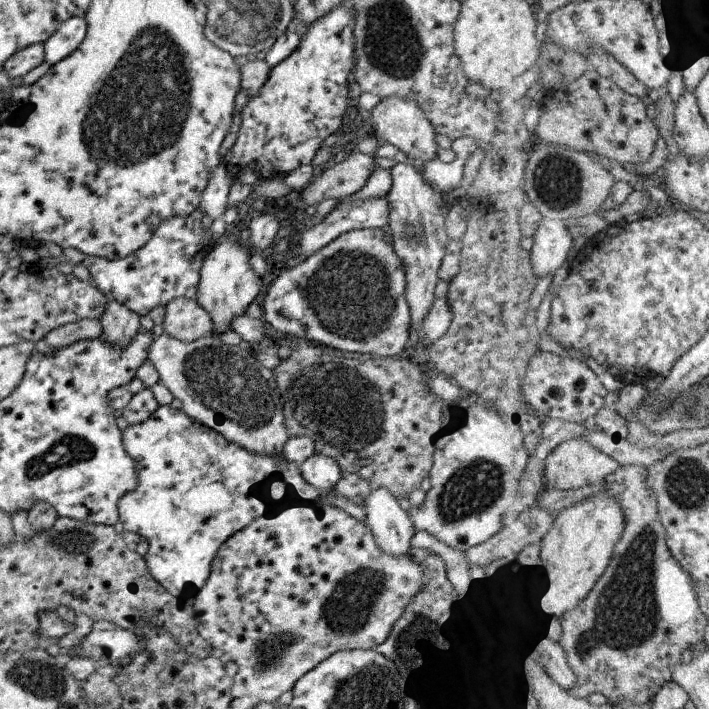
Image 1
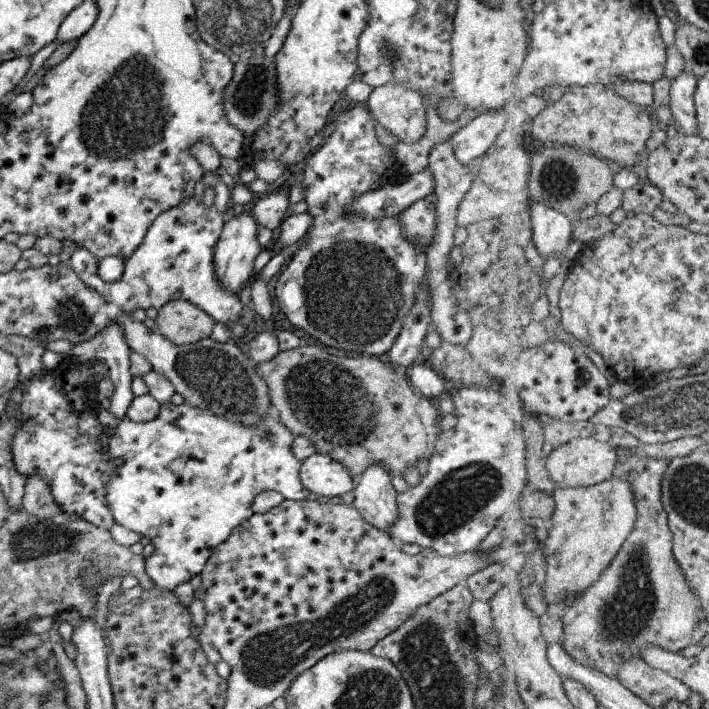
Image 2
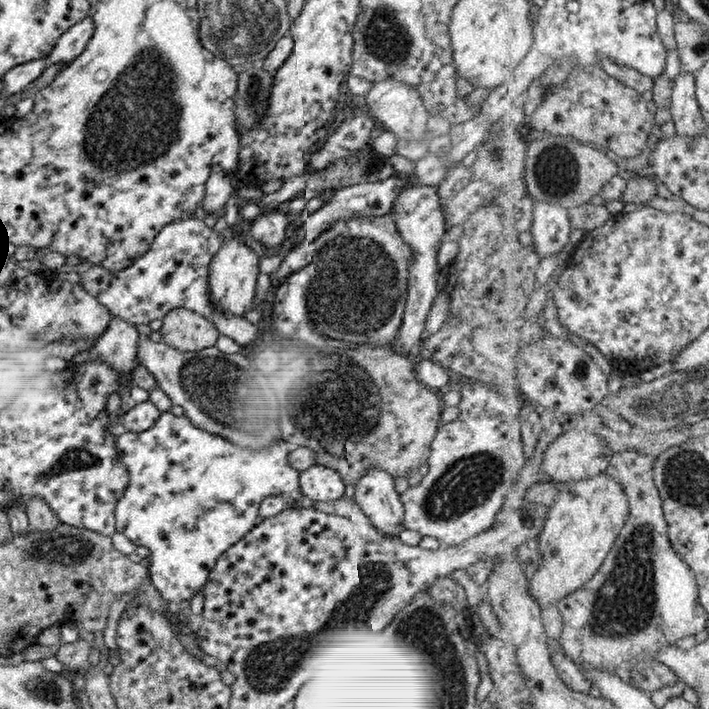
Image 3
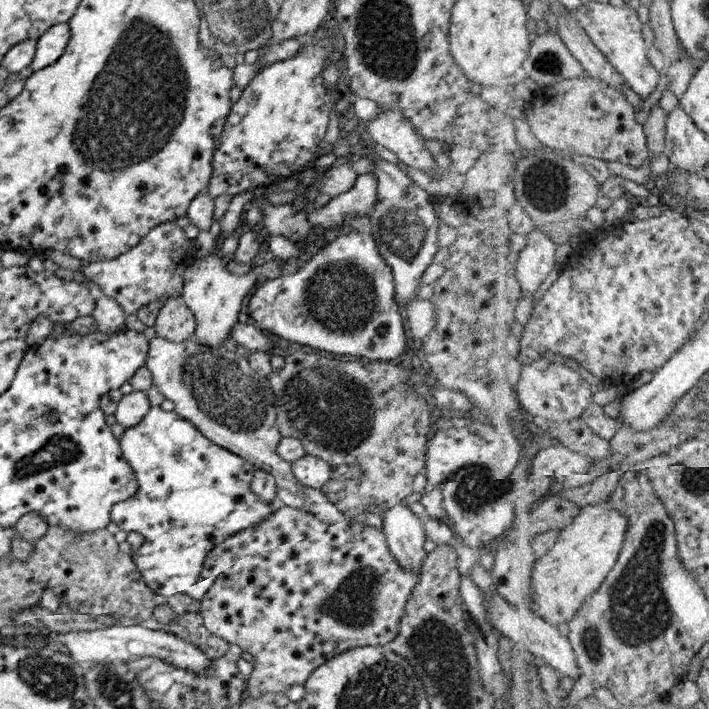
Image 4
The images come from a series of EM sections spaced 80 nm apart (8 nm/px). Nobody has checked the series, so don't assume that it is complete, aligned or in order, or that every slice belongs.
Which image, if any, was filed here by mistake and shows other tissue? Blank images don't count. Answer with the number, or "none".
none

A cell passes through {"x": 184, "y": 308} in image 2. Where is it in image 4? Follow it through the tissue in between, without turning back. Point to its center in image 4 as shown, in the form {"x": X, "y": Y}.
{"x": 175, "y": 322}

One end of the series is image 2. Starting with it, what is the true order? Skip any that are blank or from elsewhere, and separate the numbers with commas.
2, 3, 1, 4

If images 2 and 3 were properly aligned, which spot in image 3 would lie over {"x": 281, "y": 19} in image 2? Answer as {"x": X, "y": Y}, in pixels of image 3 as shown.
{"x": 282, "y": 28}

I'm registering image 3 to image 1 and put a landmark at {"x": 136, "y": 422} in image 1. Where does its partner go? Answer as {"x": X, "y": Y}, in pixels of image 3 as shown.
{"x": 137, "y": 431}

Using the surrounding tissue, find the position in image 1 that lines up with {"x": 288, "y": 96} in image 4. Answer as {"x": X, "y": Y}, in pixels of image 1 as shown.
{"x": 298, "y": 94}

